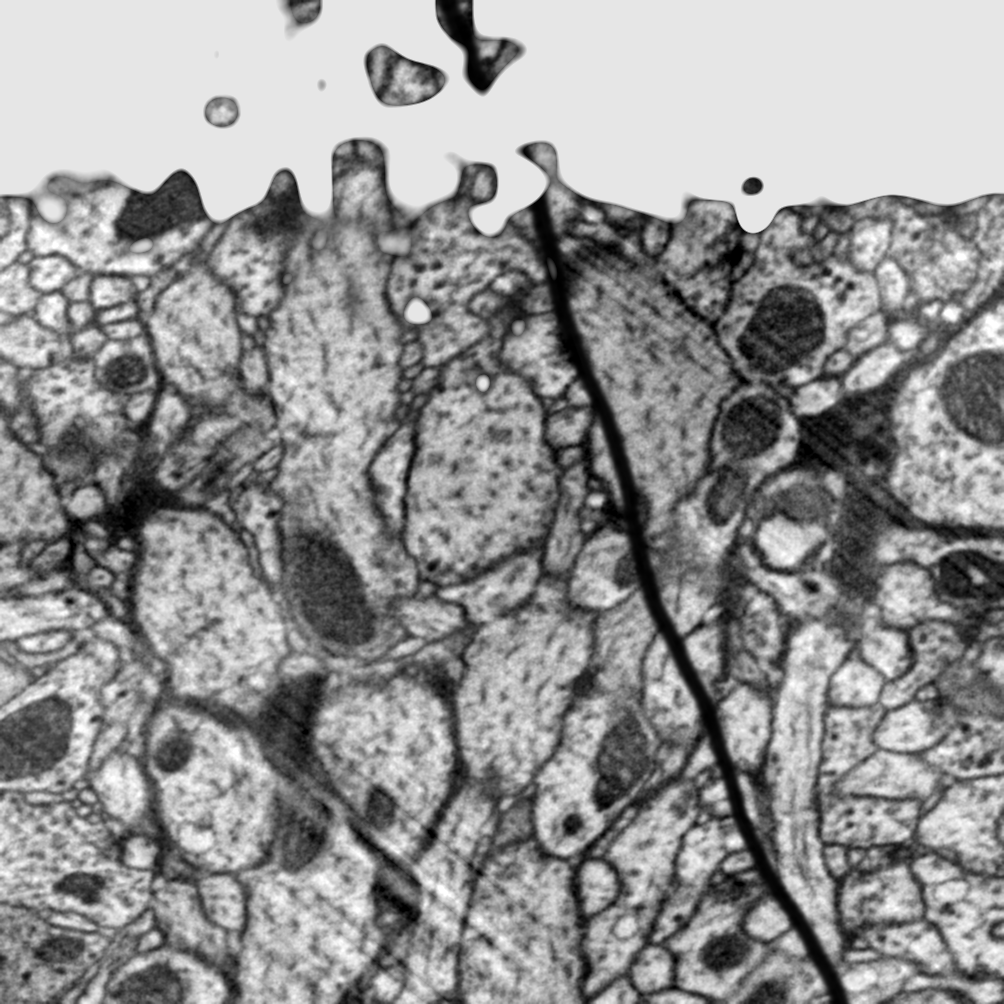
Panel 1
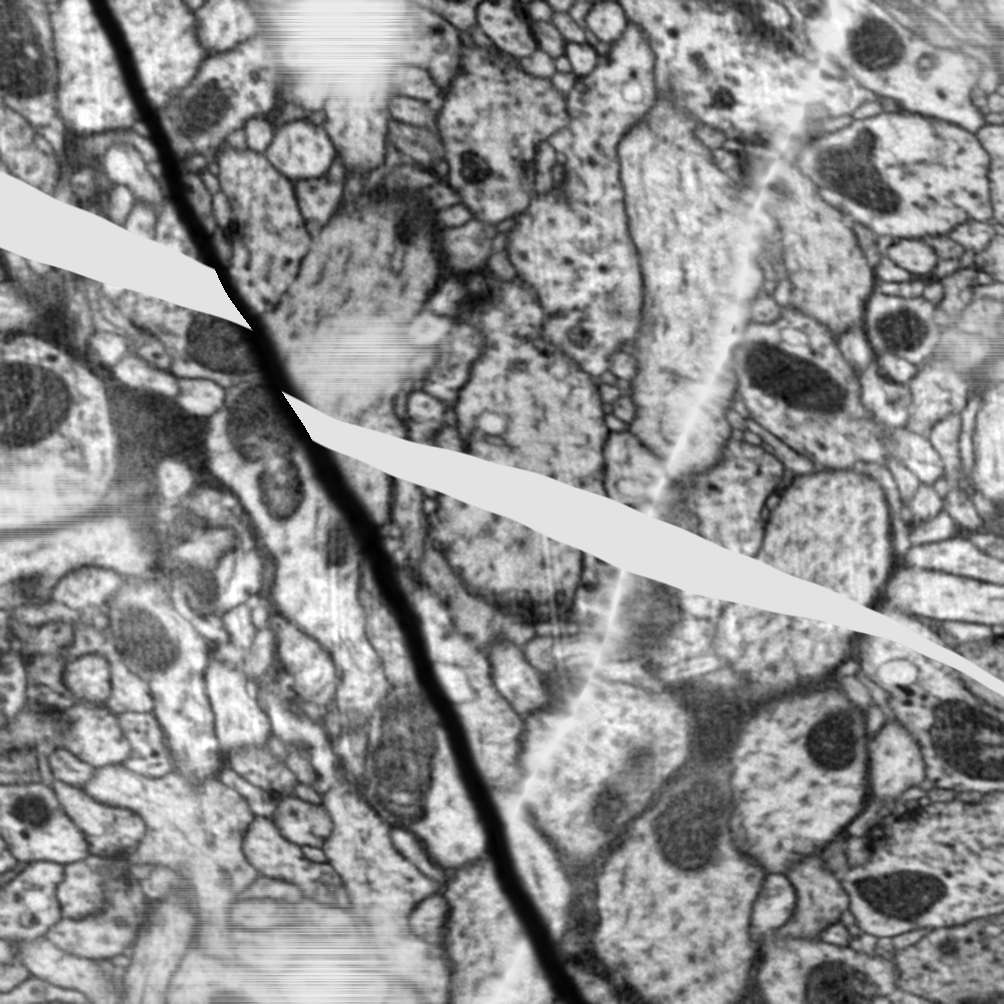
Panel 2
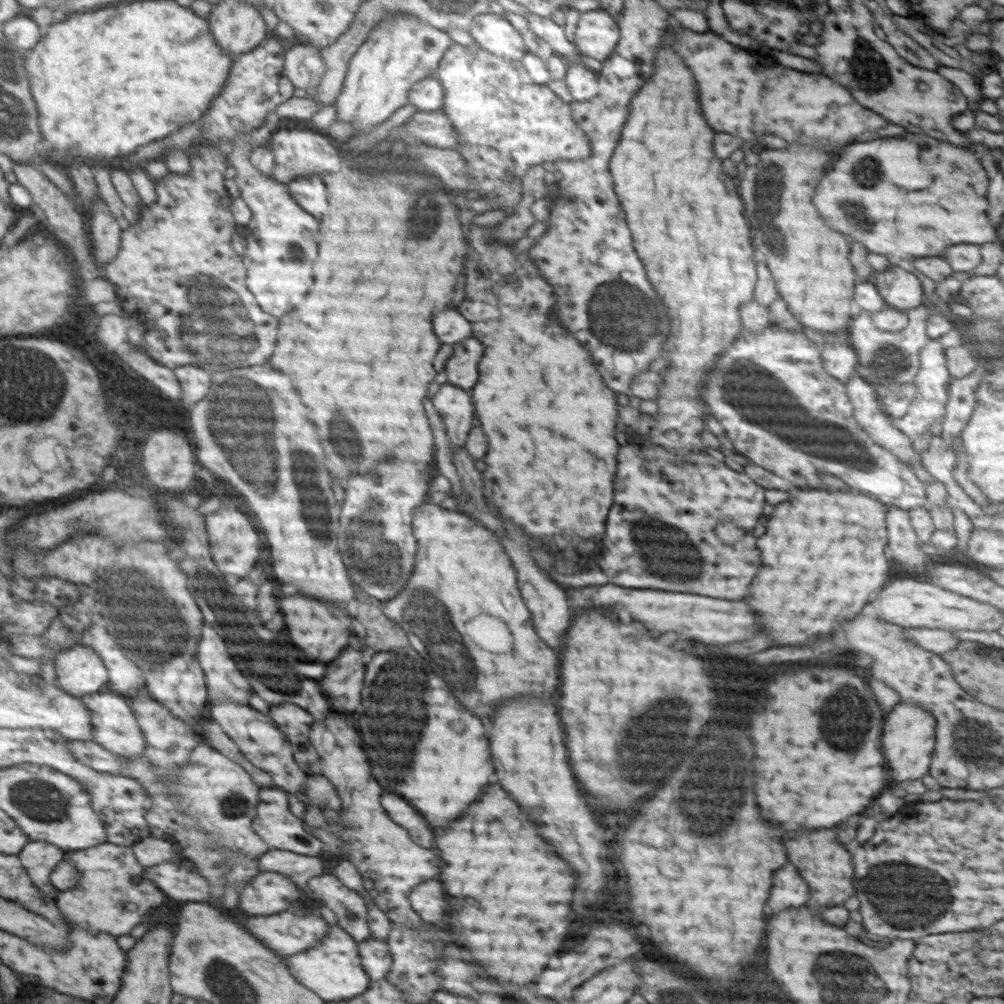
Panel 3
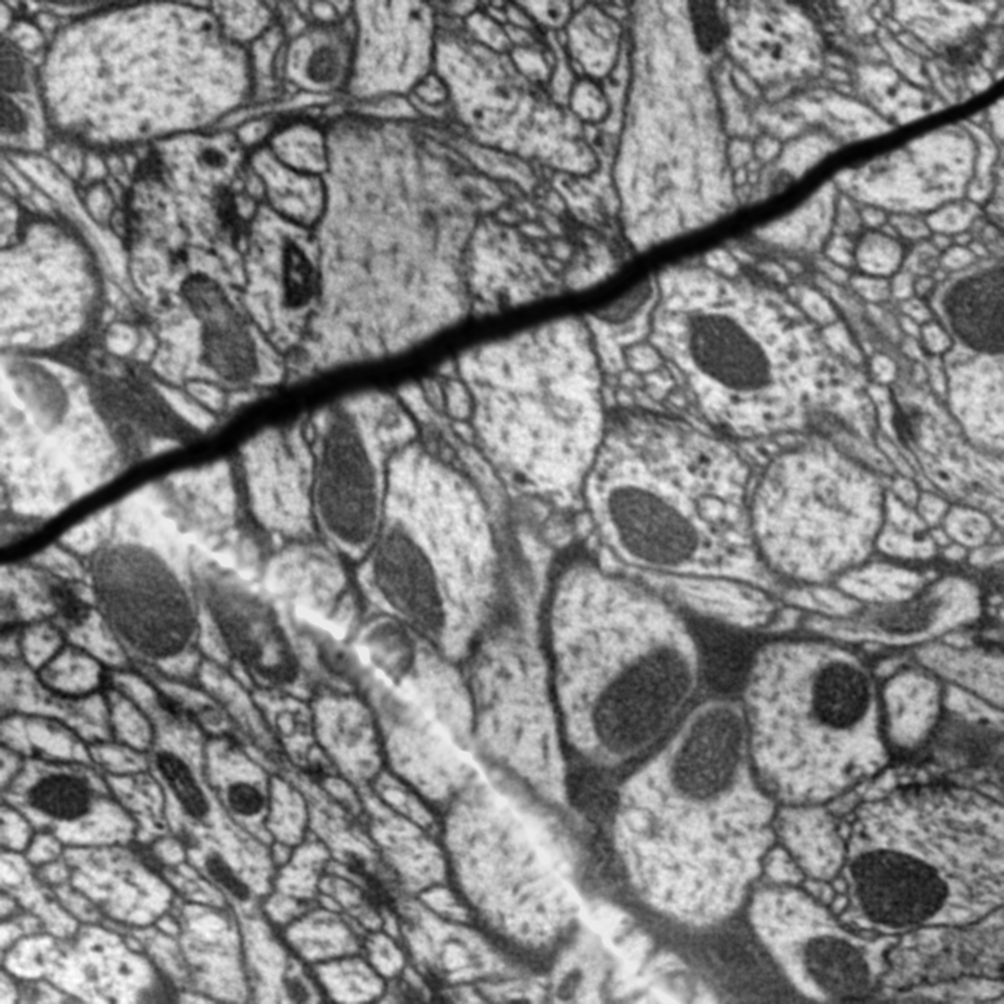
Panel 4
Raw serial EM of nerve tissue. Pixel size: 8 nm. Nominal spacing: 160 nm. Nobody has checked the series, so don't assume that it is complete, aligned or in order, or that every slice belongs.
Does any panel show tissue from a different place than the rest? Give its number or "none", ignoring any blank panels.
none

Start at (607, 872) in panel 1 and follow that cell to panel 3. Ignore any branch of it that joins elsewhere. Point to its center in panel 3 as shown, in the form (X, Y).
(429, 900)

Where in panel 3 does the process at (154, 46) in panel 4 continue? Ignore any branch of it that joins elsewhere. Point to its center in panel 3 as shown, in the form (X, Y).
(108, 80)

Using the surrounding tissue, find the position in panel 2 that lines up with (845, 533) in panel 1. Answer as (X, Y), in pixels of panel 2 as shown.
(151, 544)

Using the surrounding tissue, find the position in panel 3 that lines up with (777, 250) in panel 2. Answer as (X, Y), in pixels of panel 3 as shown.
(768, 283)

